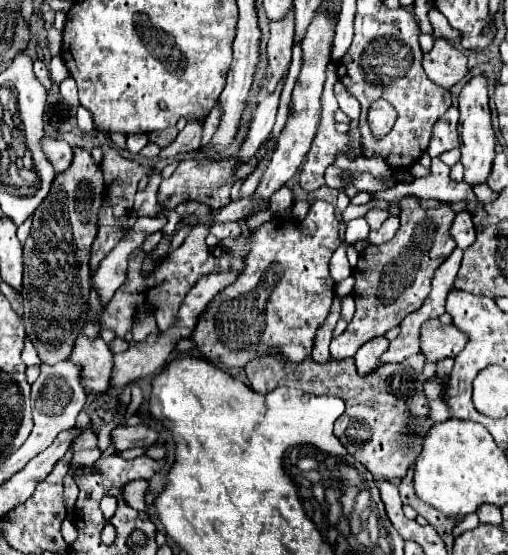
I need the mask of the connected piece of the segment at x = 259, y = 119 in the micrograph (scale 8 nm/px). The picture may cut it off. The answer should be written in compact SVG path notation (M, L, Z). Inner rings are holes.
M284 80L278 84L278 88L276 88L274 94L260 92L260 102L258 102L258 108L256 108L256 114L254 114L248 138L246 138L246 142L242 144L242 148L240 148L238 156L236 156L238 164L250 162L250 158L258 152L258 148L262 146L262 142L270 136L270 132L274 128L274 118L276 118L282 86L284 86Z

